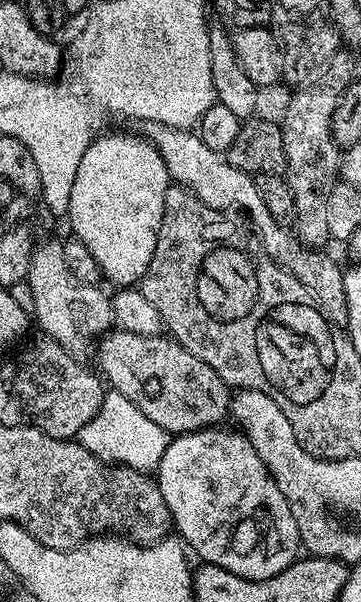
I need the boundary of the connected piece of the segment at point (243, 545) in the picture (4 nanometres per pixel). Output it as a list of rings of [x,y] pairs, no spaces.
[[[220,426],[207,427],[204,431],[187,431],[170,438],[169,448],[163,453],[161,464],[158,465],[155,472],[155,478],[157,484],[161,487],[163,501],[168,505],[169,512],[173,515],[173,527],[175,531],[178,531],[178,533],[185,538],[185,540],[183,540],[184,546],[188,548],[192,554],[194,551],[194,553],[198,555],[198,560],[200,560],[201,563],[214,563],[244,579],[270,579],[279,573],[283,573],[283,569],[287,569],[298,558],[301,538],[297,532],[295,517],[291,517],[291,509],[287,505],[287,501],[283,497],[279,485],[273,479],[272,475],[270,475],[267,465],[259,457],[259,453],[255,453],[251,441],[246,439],[240,430],[221,430],[225,429],[222,429]]]

